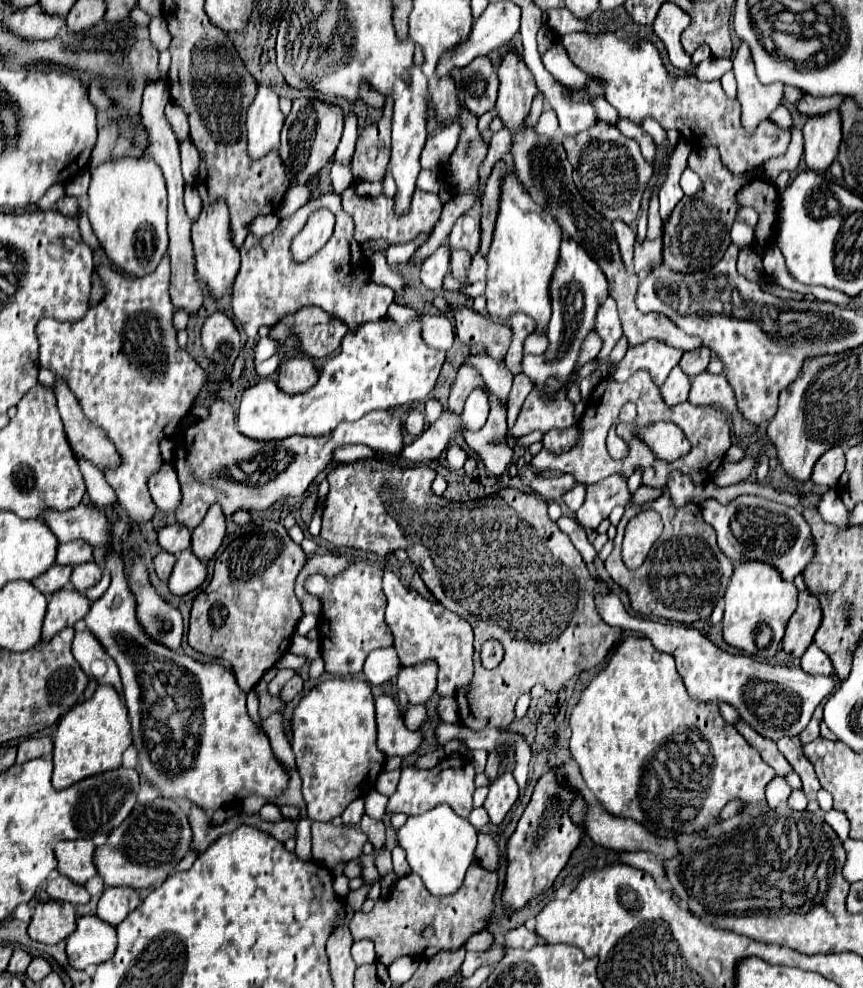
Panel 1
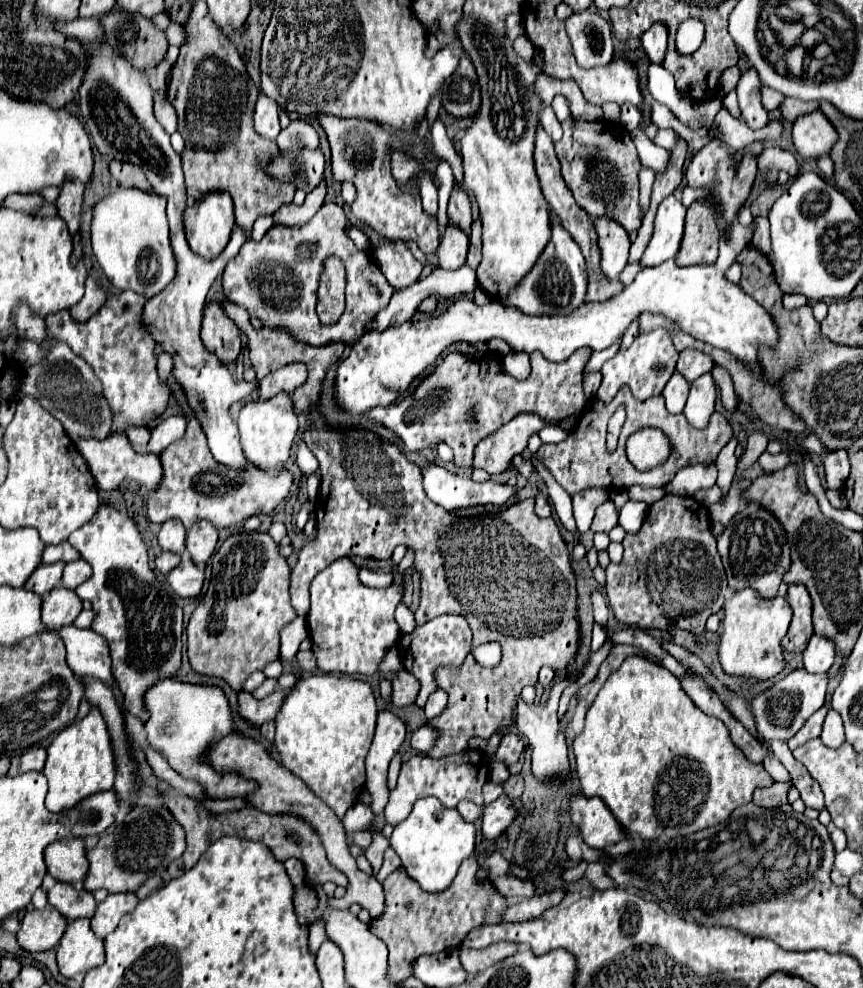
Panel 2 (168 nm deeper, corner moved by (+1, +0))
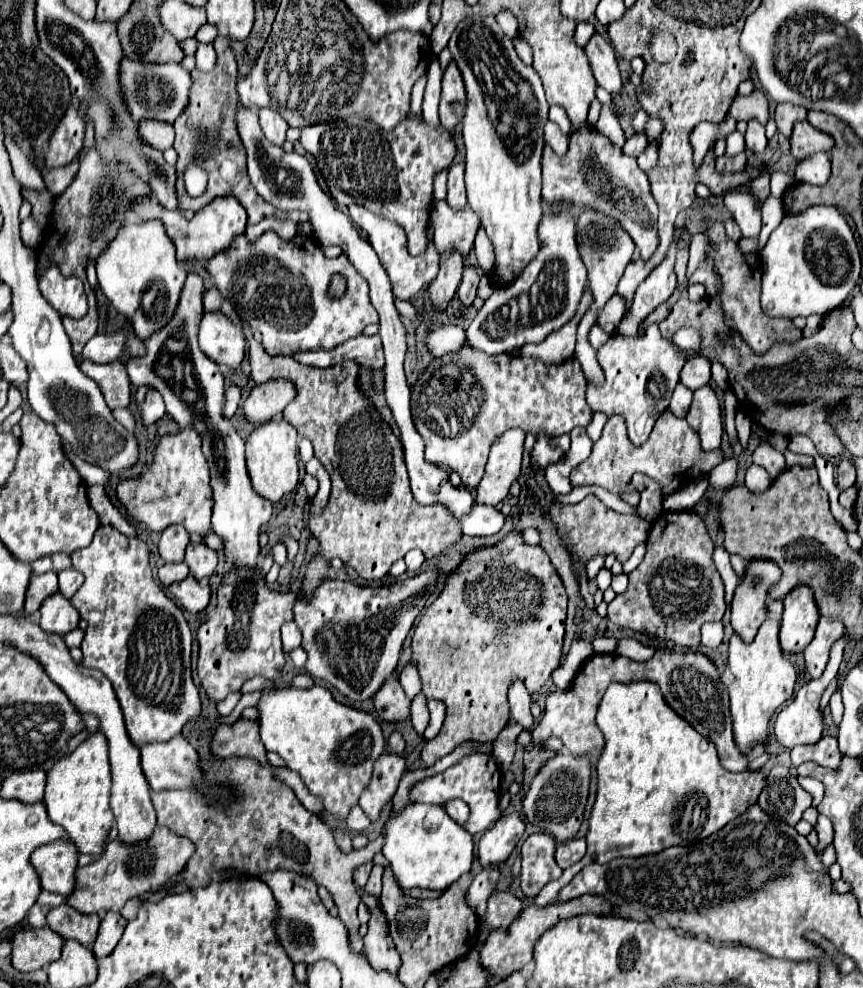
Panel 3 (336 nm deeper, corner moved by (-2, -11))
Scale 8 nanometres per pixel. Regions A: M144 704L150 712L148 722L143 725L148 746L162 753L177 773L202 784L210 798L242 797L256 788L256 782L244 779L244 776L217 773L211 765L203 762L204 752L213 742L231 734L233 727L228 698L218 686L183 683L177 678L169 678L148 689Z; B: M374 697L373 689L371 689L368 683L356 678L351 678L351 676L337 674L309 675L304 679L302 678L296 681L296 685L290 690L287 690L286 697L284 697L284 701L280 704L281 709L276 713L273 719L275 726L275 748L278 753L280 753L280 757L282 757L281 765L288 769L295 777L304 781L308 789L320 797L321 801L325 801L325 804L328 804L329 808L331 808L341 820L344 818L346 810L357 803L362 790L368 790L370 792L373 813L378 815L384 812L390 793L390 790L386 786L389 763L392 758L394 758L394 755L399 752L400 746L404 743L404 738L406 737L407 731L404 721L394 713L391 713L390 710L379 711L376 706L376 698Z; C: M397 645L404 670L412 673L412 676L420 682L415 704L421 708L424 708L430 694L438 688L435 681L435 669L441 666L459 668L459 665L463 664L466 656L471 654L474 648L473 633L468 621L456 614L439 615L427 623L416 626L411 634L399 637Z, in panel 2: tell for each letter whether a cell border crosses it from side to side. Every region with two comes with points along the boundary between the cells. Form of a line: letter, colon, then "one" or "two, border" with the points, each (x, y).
A: one
B: two, border (379, 711), (376, 715), (372, 741), (364, 759), (365, 789)
C: one

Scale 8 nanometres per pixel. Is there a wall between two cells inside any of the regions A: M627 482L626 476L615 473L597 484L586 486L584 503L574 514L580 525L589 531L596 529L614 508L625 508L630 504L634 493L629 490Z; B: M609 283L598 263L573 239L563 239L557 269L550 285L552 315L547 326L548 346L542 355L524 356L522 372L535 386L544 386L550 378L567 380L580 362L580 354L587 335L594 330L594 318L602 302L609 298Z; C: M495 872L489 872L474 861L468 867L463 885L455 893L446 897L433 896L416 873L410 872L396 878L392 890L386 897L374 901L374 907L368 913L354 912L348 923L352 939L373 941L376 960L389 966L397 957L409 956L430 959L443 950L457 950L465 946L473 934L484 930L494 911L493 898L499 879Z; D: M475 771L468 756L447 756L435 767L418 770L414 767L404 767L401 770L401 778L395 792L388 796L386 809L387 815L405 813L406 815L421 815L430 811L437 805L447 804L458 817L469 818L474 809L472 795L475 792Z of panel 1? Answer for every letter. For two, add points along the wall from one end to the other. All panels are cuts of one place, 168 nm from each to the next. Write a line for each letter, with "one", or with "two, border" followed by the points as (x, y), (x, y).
A: one
B: one
C: one
D: one

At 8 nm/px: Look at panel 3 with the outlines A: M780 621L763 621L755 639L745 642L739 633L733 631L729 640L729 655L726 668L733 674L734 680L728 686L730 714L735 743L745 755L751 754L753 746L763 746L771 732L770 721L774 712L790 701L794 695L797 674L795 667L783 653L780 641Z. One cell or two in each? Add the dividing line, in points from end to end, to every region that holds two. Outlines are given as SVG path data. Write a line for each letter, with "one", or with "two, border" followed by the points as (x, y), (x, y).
A: one

